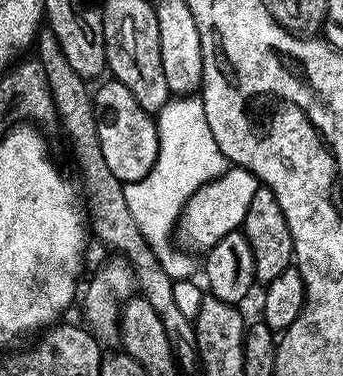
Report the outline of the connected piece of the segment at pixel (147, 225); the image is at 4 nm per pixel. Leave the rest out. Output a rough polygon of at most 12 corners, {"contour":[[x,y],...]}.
{"contour":[[200,96],[156,118],[158,156],[125,185],[134,224],[169,278],[198,262],[172,247],[184,205],[226,169]]}

